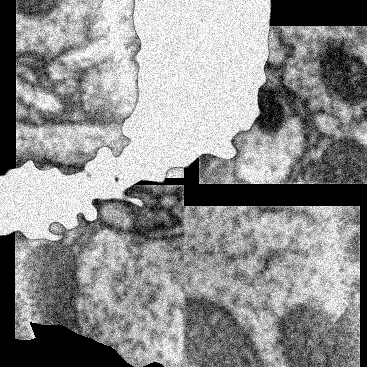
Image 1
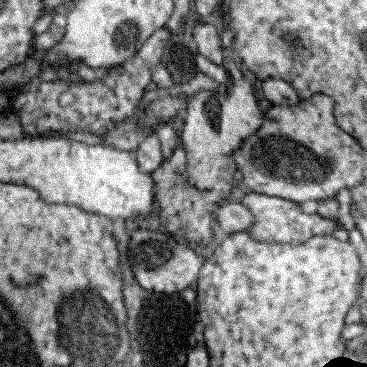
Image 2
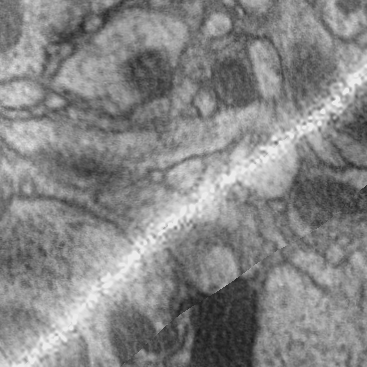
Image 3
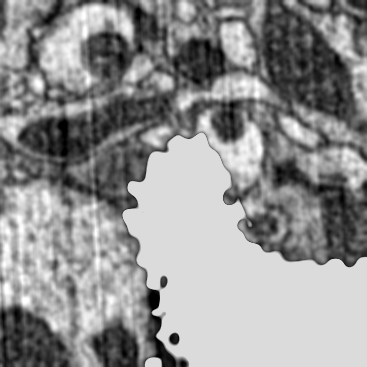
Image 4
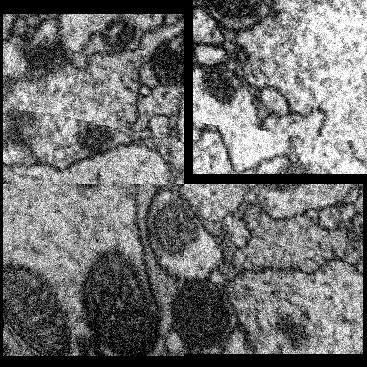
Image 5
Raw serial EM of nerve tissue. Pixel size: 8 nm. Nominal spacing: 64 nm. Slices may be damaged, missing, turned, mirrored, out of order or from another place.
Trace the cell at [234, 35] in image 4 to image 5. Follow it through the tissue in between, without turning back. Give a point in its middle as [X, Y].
[202, 27]

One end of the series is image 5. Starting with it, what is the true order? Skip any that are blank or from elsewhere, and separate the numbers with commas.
5, 2, 1, 3, 4

